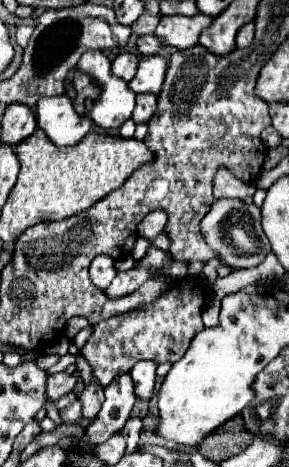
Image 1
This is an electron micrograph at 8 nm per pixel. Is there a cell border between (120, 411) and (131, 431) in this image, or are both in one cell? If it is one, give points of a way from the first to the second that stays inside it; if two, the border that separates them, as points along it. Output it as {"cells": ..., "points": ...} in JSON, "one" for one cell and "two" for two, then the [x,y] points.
{"cells":"two","points":[[120,433],[120,431],[124,428],[127,420],[131,417]]}

